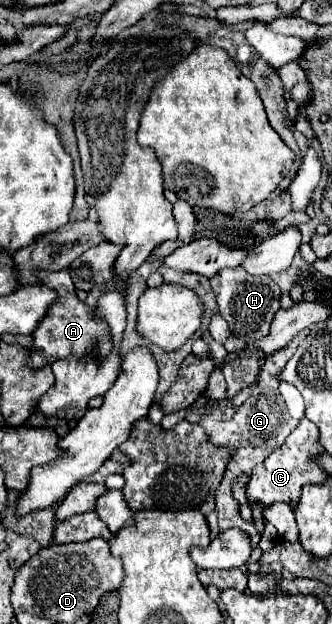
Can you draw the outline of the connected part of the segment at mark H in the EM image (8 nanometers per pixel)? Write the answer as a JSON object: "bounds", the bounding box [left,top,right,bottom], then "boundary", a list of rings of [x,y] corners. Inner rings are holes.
{"bounds":[211,269,281,343],"boundary":[[[223,269],[223,273],[217,273],[211,277],[211,287],[217,297],[219,313],[229,323],[229,329],[235,337],[243,339],[245,343],[253,343],[257,339],[267,337],[269,325],[273,315],[279,311],[279,297],[281,289],[271,277],[253,277],[249,273],[243,273],[245,269]]]}

